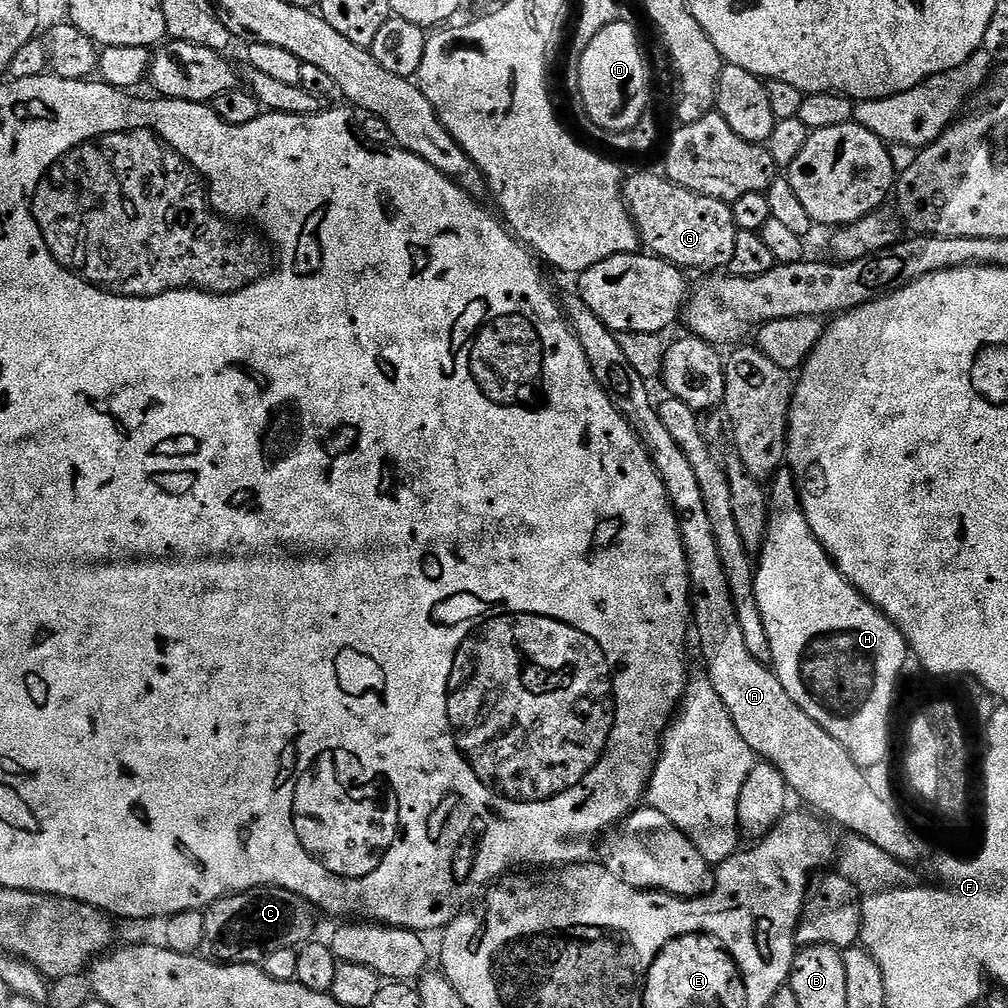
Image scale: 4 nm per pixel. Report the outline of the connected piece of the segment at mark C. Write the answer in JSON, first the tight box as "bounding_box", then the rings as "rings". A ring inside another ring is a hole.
{"bounding_box":[199,887,317,964],"rings":[[[269,887],[251,888],[224,896],[203,909],[203,914],[206,934],[202,938],[199,955],[229,964],[251,964],[276,948],[296,946],[313,939],[317,916],[307,900],[285,888]]]}

